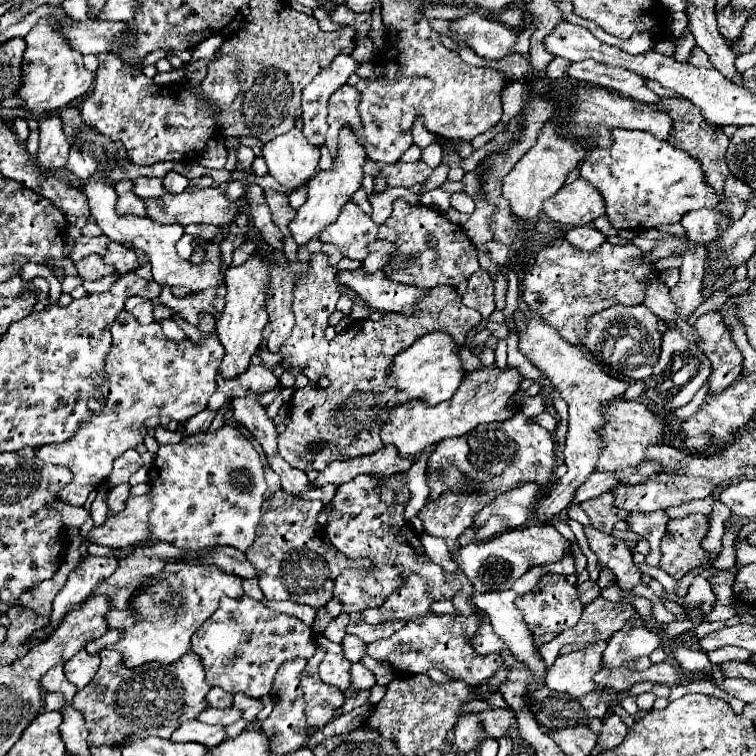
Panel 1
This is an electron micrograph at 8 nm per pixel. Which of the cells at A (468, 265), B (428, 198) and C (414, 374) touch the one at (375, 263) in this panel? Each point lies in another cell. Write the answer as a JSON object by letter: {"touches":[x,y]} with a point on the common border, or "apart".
{"A":{"touches":[390,256]},"B":"apart","C":"apart"}

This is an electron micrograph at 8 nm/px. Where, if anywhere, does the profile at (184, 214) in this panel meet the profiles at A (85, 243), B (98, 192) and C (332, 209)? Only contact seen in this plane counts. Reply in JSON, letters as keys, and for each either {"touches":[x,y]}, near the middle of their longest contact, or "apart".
{"A":"apart","B":{"touches":[164,223]},"C":"apart"}

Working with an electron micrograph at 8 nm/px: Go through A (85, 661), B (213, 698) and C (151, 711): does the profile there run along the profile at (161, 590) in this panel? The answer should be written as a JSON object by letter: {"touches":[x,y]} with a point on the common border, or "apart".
{"A":"apart","B":"apart","C":{"touches":[146,662]}}

